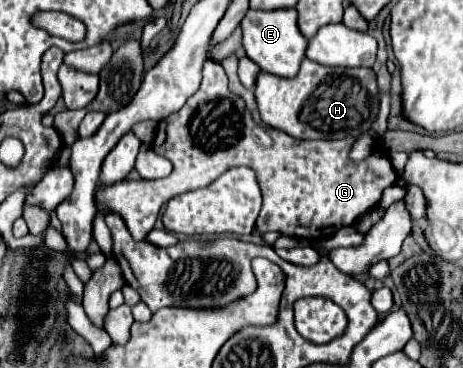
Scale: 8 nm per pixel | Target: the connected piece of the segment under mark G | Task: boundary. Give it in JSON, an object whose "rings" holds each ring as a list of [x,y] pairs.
{"rings":[[[206,60],[202,68],[202,82],[200,88],[188,98],[188,102],[176,112],[170,114],[164,120],[164,136],[162,140],[156,140],[152,144],[156,154],[162,154],[172,162],[172,174],[162,180],[122,180],[116,182],[116,186],[104,186],[104,190],[96,190],[96,208],[98,212],[112,212],[122,216],[126,228],[130,230],[134,240],[144,240],[146,234],[154,228],[154,222],[158,218],[158,212],[162,204],[166,204],[170,198],[204,188],[210,182],[214,182],[220,174],[234,166],[250,166],[256,172],[258,184],[262,188],[264,204],[260,210],[260,216],[256,220],[256,226],[260,232],[282,232],[284,236],[292,238],[306,238],[306,240],[318,240],[328,238],[336,230],[344,226],[352,226],[358,216],[374,208],[384,192],[384,188],[396,184],[396,172],[392,172],[392,162],[386,150],[374,150],[364,158],[364,162],[352,162],[348,160],[348,154],[356,142],[356,138],[344,138],[344,140],[296,140],[276,128],[268,128],[262,124],[256,124],[252,120],[250,110],[246,108],[244,100],[228,90],[228,78],[224,74],[224,68],[214,62]]]}

